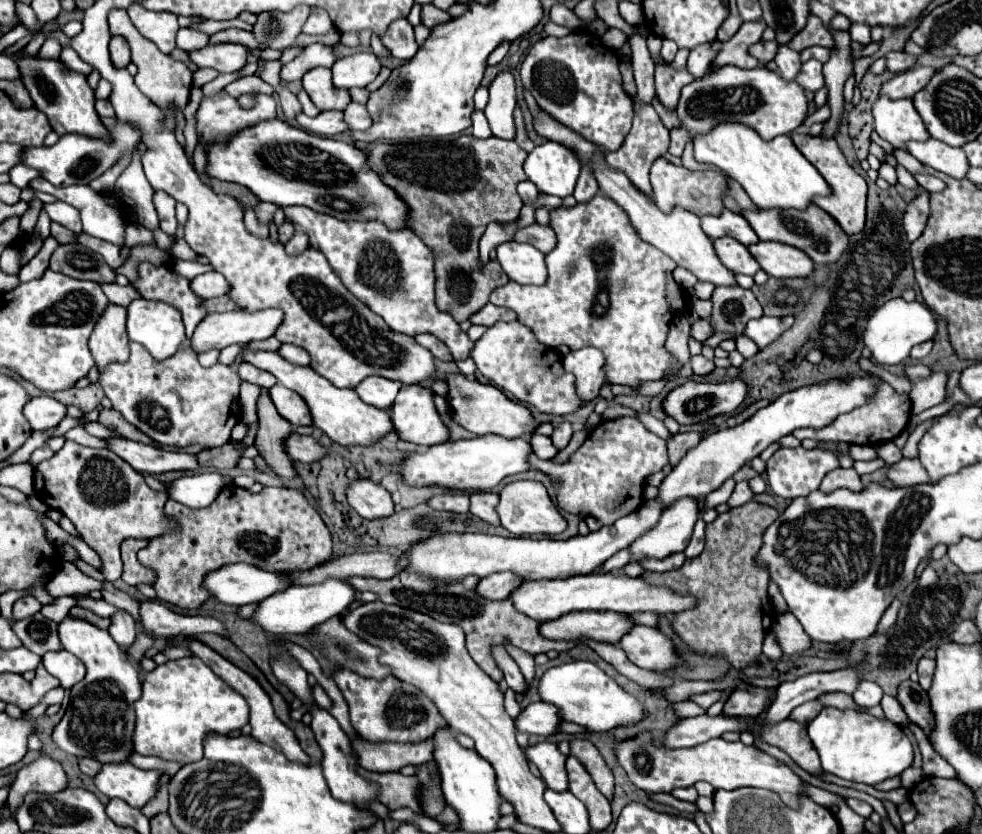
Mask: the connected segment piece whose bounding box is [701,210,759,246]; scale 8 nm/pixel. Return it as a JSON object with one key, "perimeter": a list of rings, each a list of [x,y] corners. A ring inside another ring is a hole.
{"perimeter":[[[723,210],[721,216],[703,216],[701,218],[701,228],[713,240],[721,238],[721,236],[731,236],[745,246],[759,242],[759,238],[751,230],[751,224],[743,216],[739,216],[731,210]]]}

